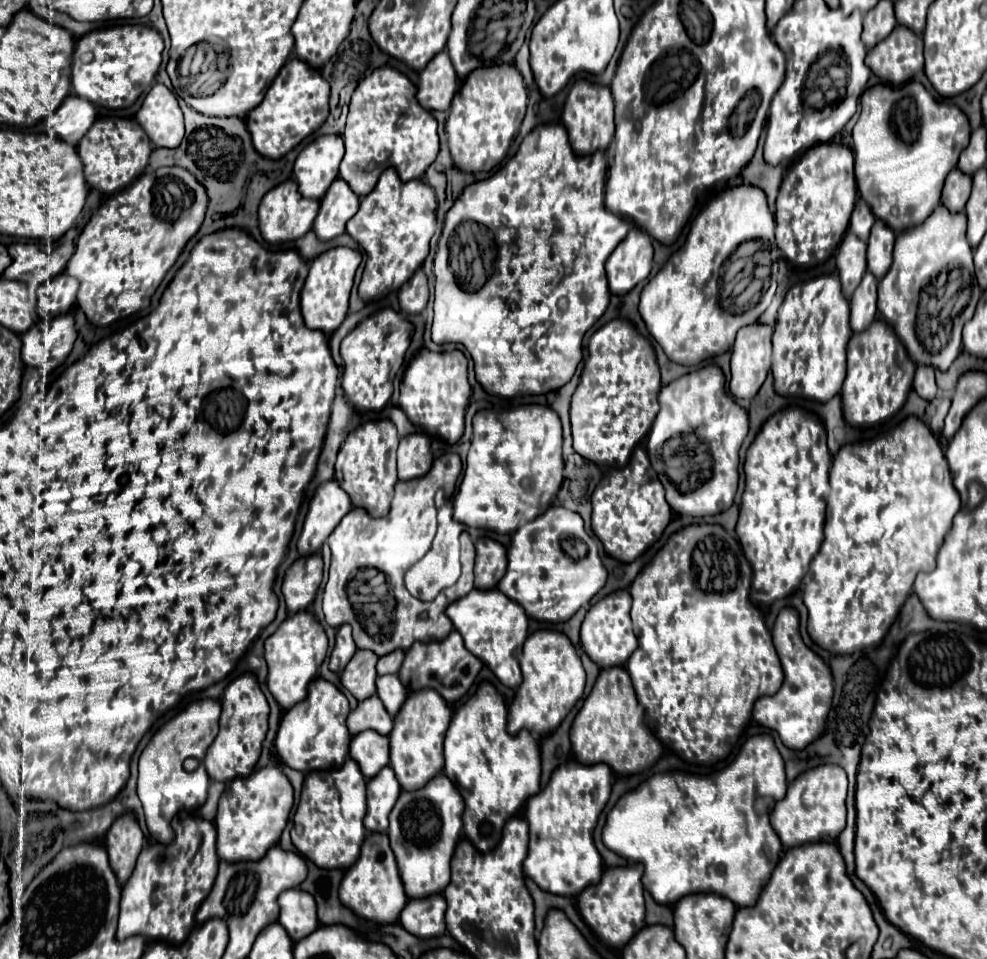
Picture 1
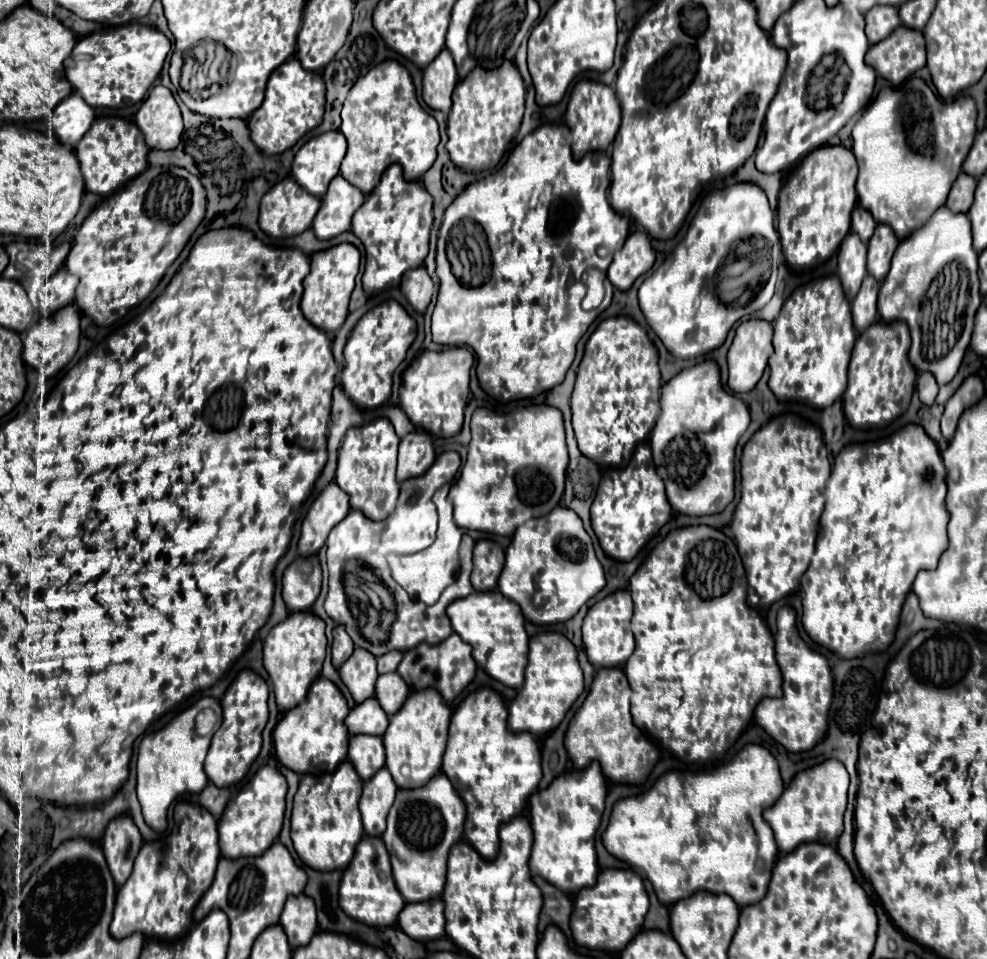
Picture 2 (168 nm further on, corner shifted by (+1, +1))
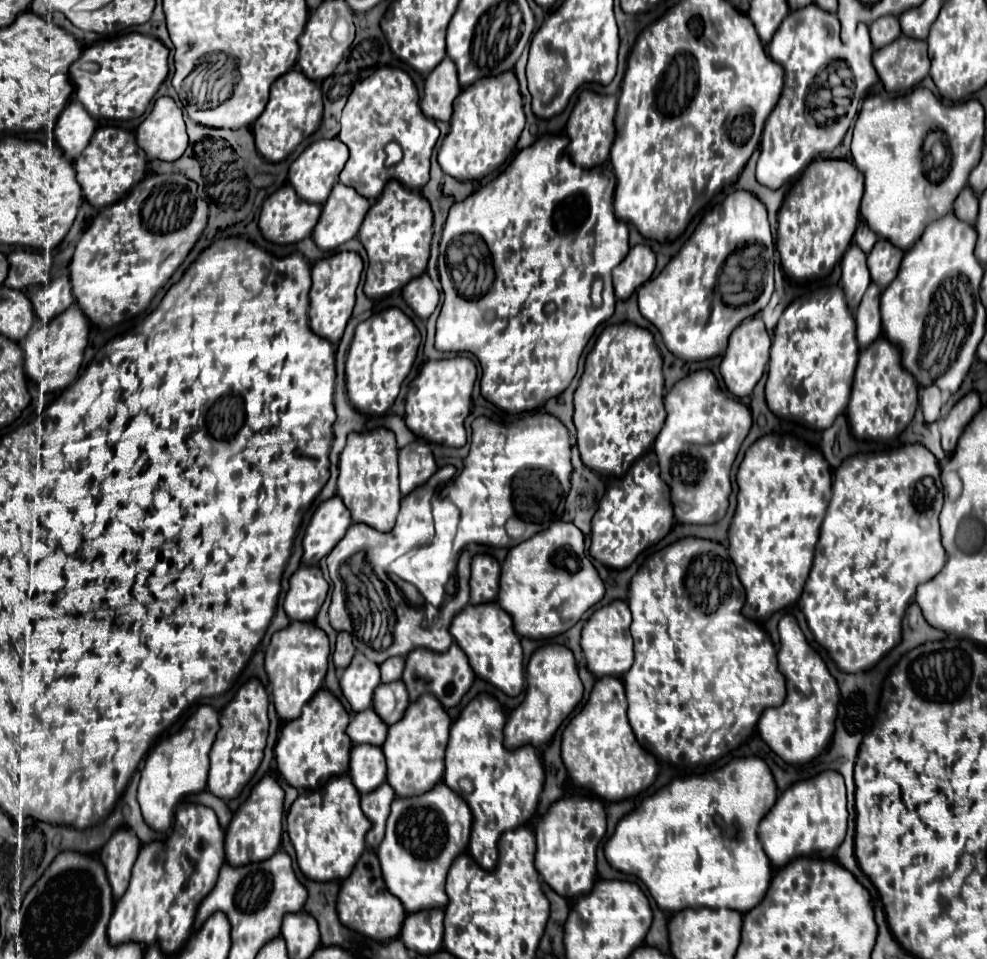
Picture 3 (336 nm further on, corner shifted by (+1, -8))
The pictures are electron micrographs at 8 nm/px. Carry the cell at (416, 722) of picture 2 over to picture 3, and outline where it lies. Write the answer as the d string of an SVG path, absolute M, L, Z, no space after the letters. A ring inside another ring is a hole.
M424 693L418 701L410 703L404 717L390 727L390 733L382 745L388 763L388 783L398 797L414 797L426 793L444 775L444 751L448 743L450 717L432 693Z

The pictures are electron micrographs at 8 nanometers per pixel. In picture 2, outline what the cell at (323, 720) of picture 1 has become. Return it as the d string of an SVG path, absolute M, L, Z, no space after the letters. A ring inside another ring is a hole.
M326 678L314 680L310 692L302 704L288 710L284 718L276 724L272 738L278 760L296 774L326 774L334 772L348 754L348 730L344 718L348 716L348 704L342 692Z

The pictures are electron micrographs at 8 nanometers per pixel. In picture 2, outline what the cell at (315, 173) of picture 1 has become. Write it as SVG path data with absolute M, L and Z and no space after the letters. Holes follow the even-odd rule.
M324 132L308 140L294 156L292 176L312 196L322 198L330 180L338 174L346 154L346 138L342 132Z

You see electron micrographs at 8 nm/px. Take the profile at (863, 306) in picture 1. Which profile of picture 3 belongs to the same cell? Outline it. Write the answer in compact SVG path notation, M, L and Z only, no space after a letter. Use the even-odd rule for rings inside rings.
M876 283L870 285L866 291L866 297L862 299L858 311L856 311L856 337L860 347L868 347L882 335L882 323L880 323L880 287Z

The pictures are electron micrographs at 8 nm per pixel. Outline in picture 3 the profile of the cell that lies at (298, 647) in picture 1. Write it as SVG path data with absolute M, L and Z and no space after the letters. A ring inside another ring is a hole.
M292 621L286 629L276 631L266 649L266 673L272 683L272 697L278 717L284 721L298 719L304 703L322 687L328 669L330 645L326 633L314 623Z

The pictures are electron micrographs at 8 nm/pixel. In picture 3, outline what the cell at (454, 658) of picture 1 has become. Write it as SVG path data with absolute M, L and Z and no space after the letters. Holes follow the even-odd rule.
M452 643L452 647L446 653L434 653L430 649L410 651L406 657L406 669L404 669L402 681L410 693L410 701L416 701L422 693L432 693L448 709L448 707L454 707L460 703L462 695L470 689L470 685L474 681L474 673L470 669L462 649L456 643Z

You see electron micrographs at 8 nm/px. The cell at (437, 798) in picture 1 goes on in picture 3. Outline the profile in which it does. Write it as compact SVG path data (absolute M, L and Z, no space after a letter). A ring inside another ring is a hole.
M442 781L418 797L396 797L392 801L392 813L386 823L386 835L378 847L378 859L386 887L402 901L406 913L446 907L446 873L452 861L468 849L470 827L470 807Z

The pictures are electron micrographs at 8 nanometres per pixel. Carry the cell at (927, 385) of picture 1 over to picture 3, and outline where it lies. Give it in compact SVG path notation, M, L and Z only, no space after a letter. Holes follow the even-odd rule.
M936 385L920 389L920 407L922 407L928 423L934 423L938 419L940 407L942 407L942 395L940 395L940 389Z

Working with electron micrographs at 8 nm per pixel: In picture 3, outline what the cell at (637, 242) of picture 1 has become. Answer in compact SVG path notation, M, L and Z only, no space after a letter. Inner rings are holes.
M636 245L626 259L612 271L614 291L618 299L628 299L644 281L648 281L656 267L656 255L648 245Z

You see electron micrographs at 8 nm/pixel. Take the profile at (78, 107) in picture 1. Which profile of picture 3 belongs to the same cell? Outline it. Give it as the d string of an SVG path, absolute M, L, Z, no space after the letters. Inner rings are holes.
M72 101L58 117L54 135L56 143L64 151L64 157L68 161L76 161L78 155L86 149L94 131L96 131L96 121L86 113L82 103Z

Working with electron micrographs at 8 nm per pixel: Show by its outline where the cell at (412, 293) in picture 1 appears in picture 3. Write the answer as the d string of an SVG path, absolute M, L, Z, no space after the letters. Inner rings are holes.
M424 273L420 277L416 277L414 281L410 281L404 289L402 289L402 297L404 301L412 307L412 311L420 317L420 319L428 319L440 299L438 289L434 287L432 279Z

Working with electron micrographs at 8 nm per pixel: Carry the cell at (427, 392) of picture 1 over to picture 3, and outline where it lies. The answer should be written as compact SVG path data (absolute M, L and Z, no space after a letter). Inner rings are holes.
M452 357L442 361L428 361L418 377L412 381L406 395L406 425L408 429L430 443L448 447L466 445L464 419L472 405L472 387L476 381L476 365L468 357Z

